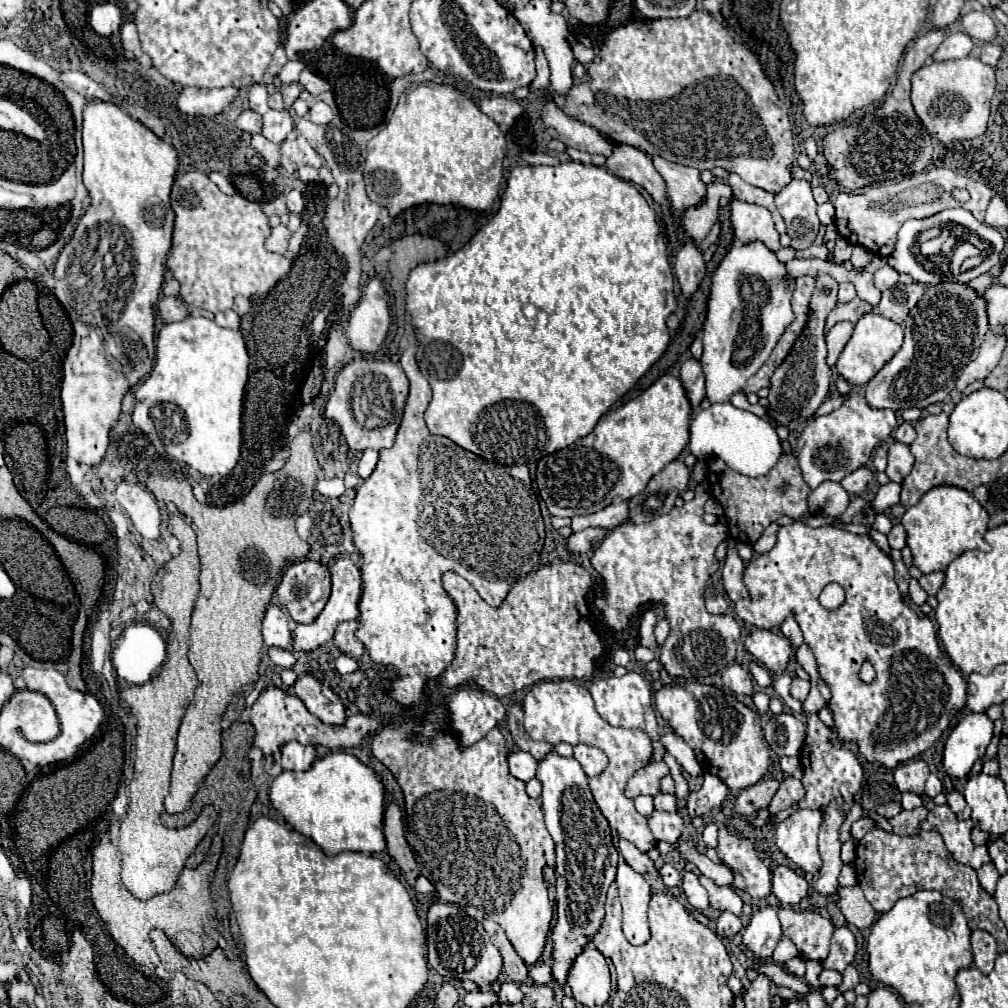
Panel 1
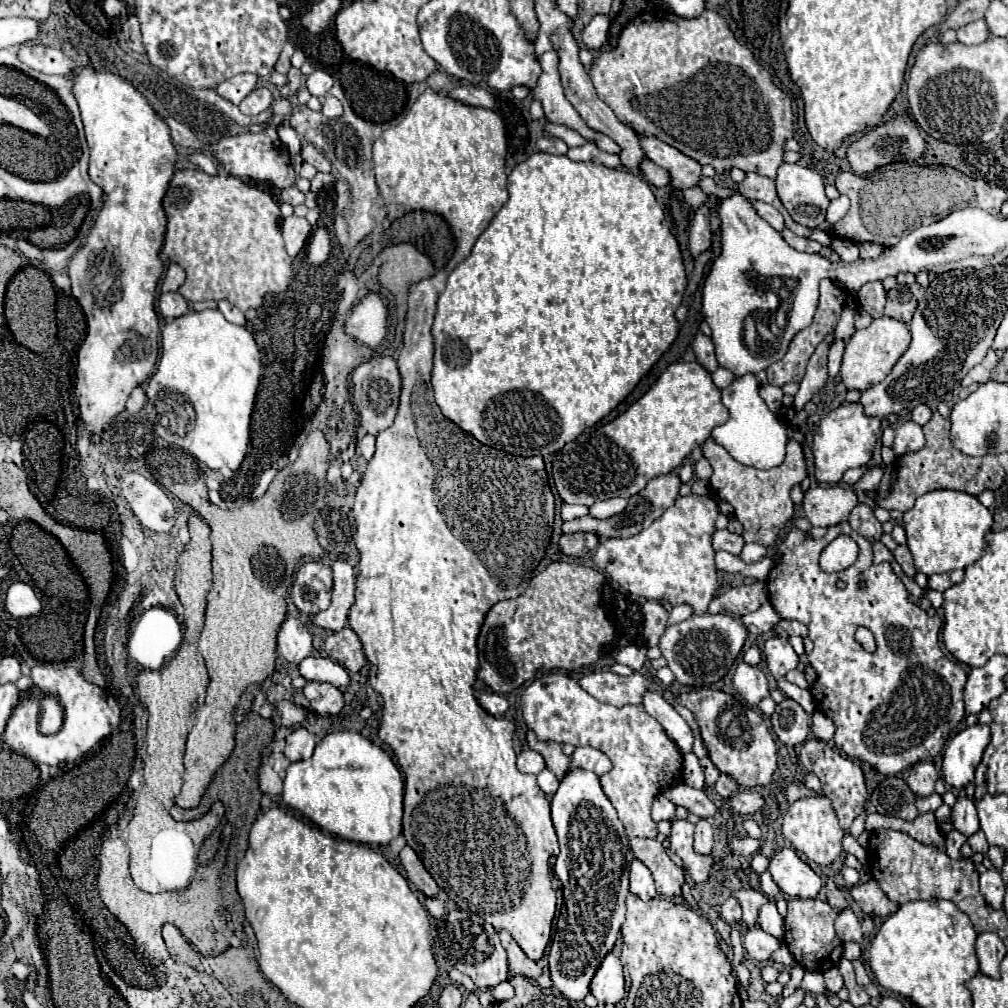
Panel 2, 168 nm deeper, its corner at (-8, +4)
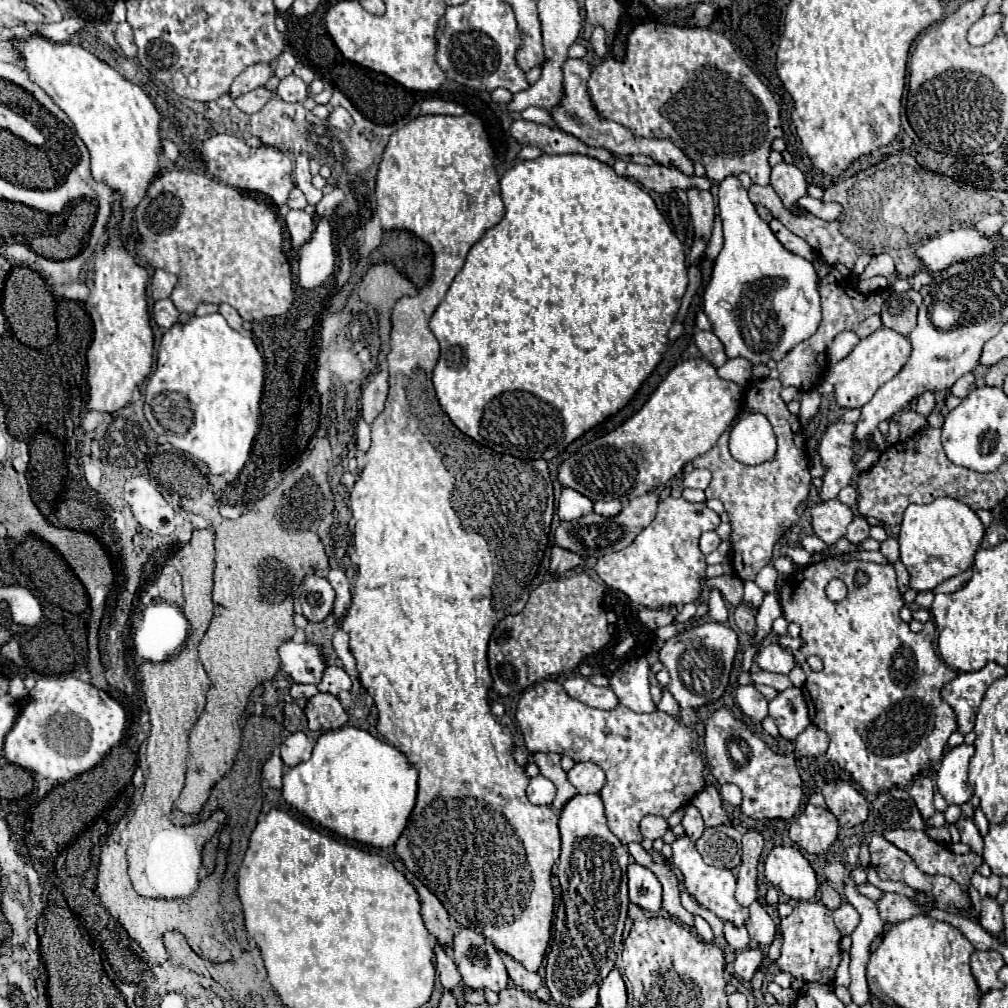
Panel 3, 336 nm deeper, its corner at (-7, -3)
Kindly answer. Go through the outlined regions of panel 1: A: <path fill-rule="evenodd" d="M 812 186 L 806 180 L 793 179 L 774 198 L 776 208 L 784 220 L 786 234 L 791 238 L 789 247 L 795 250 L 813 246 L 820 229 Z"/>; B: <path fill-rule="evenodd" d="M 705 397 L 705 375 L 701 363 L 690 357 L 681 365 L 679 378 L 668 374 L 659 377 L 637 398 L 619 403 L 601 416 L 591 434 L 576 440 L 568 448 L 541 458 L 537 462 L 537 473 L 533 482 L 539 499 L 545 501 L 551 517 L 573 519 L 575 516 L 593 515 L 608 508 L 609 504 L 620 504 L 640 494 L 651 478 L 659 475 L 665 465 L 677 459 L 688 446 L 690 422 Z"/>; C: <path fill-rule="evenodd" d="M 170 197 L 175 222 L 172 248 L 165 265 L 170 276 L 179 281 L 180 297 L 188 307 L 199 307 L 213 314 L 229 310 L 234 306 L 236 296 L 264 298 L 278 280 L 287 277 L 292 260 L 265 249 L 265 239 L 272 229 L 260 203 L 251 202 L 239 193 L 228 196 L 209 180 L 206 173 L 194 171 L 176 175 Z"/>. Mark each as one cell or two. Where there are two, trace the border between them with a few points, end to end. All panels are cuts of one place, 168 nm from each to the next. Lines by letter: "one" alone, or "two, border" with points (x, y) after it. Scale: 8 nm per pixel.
A: one
B: two, border (679, 378), (678, 380), (684, 390), (685, 397), (689, 402), (692, 416)
C: one

